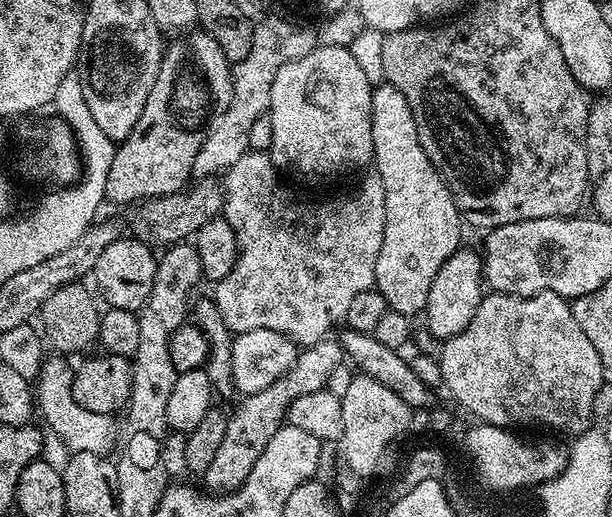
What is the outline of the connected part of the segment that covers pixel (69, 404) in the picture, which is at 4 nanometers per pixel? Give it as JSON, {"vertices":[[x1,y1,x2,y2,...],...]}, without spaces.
{"vertices":[[52,356,43,363,39,377,34,382,35,401,38,403,38,410,44,413,48,421,47,429,53,431,66,444,66,448,72,454,78,452,94,452,95,454,107,455,108,449,112,446,112,422,108,416,102,416,98,412,86,412,78,400,74,400,72,391,73,367,67,366,65,359,60,356]]}

